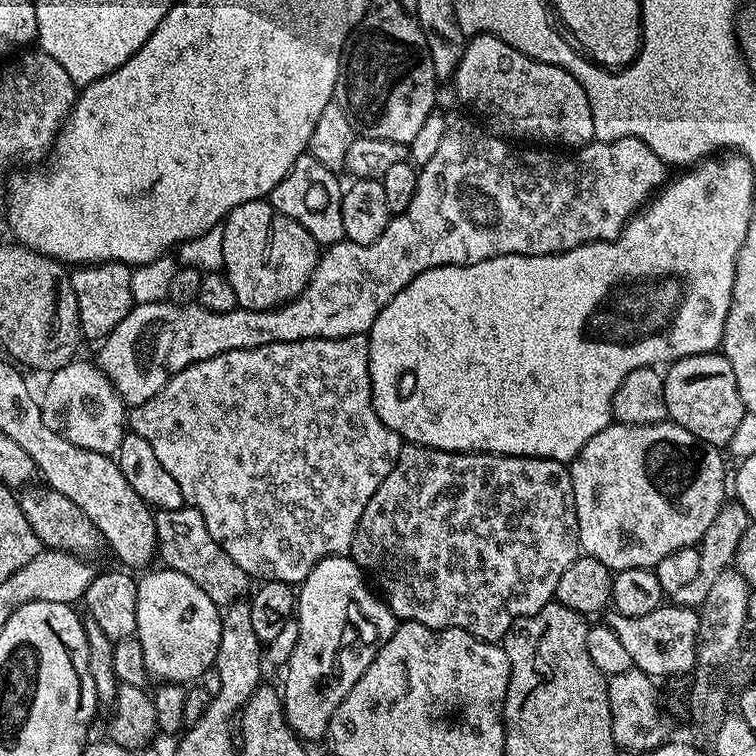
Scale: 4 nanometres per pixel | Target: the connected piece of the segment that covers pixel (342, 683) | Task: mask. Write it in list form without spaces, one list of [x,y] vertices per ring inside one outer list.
[[[345,554],[322,558],[322,562],[318,562],[314,570],[310,570],[304,583],[299,585],[294,613],[298,626],[298,642],[294,646],[294,654],[290,654],[287,665],[283,669],[285,672],[282,699],[288,725],[301,741],[325,739],[328,720],[334,714],[334,710],[338,710],[342,698],[350,694],[354,682],[362,678],[366,666],[374,662],[380,647],[394,634],[398,623],[396,615],[388,609],[387,603],[373,591],[370,584],[368,589],[367,583],[369,584],[369,581],[365,573],[360,571],[360,567],[354,563],[351,555]]]

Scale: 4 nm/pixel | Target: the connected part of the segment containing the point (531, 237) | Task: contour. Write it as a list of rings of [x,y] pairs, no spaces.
[[[445,115],[446,134],[442,134],[442,142],[434,158],[419,169],[414,202],[410,202],[406,210],[395,213],[389,219],[386,230],[374,242],[355,244],[343,239],[338,244],[327,245],[316,262],[311,282],[287,304],[266,310],[238,306],[229,312],[211,312],[201,308],[199,303],[182,305],[163,302],[133,306],[126,318],[122,318],[122,322],[118,322],[118,326],[114,326],[114,330],[99,345],[98,367],[124,399],[125,405],[145,404],[187,364],[214,358],[220,352],[257,348],[274,342],[337,340],[365,335],[372,329],[374,318],[378,318],[390,298],[394,298],[394,294],[398,294],[398,290],[405,288],[418,274],[431,268],[447,264],[473,264],[506,254],[553,256],[555,252],[593,244],[596,240],[615,240],[624,231],[625,224],[647,205],[653,193],[664,187],[670,176],[669,165],[638,138],[593,142],[585,148],[557,154],[540,146],[515,148],[512,145],[515,143],[483,127],[476,128],[477,121],[472,120],[464,116]]]

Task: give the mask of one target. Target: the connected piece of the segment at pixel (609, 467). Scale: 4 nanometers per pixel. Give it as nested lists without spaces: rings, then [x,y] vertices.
[[[671,422],[659,424],[611,423],[576,455],[570,471],[578,534],[583,555],[598,558],[613,573],[631,568],[655,569],[666,554],[699,545],[710,522],[726,503],[724,497],[725,453],[713,444],[704,444],[690,430]]]

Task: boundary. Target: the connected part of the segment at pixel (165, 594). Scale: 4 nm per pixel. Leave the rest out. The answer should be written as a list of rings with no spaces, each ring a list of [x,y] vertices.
[[[164,566],[161,569],[161,572],[145,571],[136,581],[138,622],[135,637],[142,642],[146,670],[153,681],[187,685],[199,681],[196,679],[213,667],[214,605],[206,598],[202,586],[185,580],[183,574],[173,568]]]

